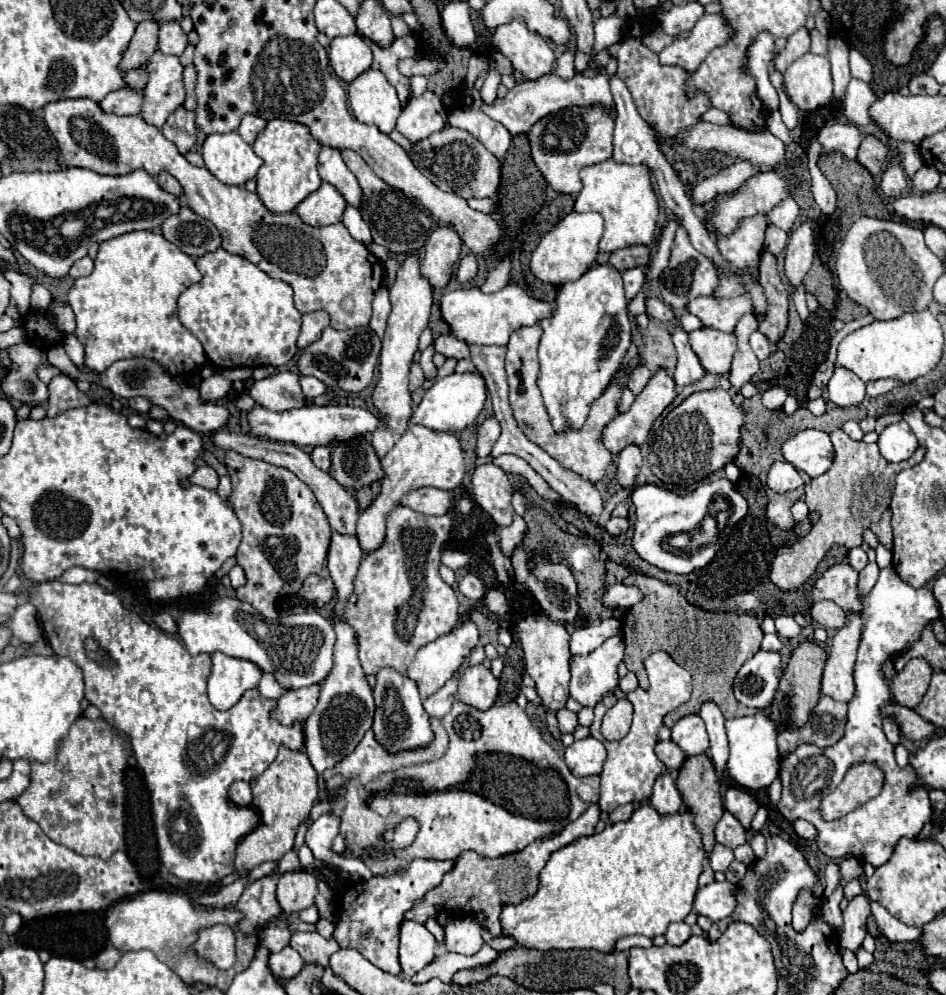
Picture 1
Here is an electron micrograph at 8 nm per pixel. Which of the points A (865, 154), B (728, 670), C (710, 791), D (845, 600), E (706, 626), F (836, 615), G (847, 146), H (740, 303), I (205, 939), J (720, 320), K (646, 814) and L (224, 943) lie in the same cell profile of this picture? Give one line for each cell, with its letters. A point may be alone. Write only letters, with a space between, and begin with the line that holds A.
A
B E
C
D
F
G
H J
I L
K

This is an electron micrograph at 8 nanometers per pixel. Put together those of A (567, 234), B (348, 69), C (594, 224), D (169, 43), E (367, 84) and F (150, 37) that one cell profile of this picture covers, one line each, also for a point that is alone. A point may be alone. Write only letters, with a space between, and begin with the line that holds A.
A C
B
D
E
F

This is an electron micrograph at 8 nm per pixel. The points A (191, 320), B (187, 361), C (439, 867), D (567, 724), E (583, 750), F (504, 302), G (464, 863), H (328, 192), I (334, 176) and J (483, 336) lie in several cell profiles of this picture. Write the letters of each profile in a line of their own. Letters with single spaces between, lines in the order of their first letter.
A
B
C
D
E
F J
G
H
I

